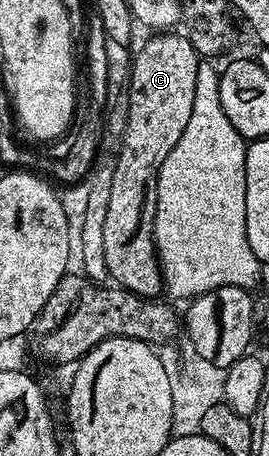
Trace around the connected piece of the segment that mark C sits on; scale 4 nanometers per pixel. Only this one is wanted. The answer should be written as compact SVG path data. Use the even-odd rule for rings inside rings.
M155 34L134 53L131 62L131 92L129 94L129 118L123 128L123 145L117 158L117 170L113 170L113 182L109 186L107 203L101 213L101 241L106 271L111 274L118 287L136 292L138 296L155 298L164 291L163 271L159 269L159 256L155 252L155 211L159 195L157 194L157 178L159 167L165 158L169 158L169 150L177 146L177 138L185 134L185 126L189 126L189 114L193 114L193 94L197 87L197 70L201 57L186 35Z

